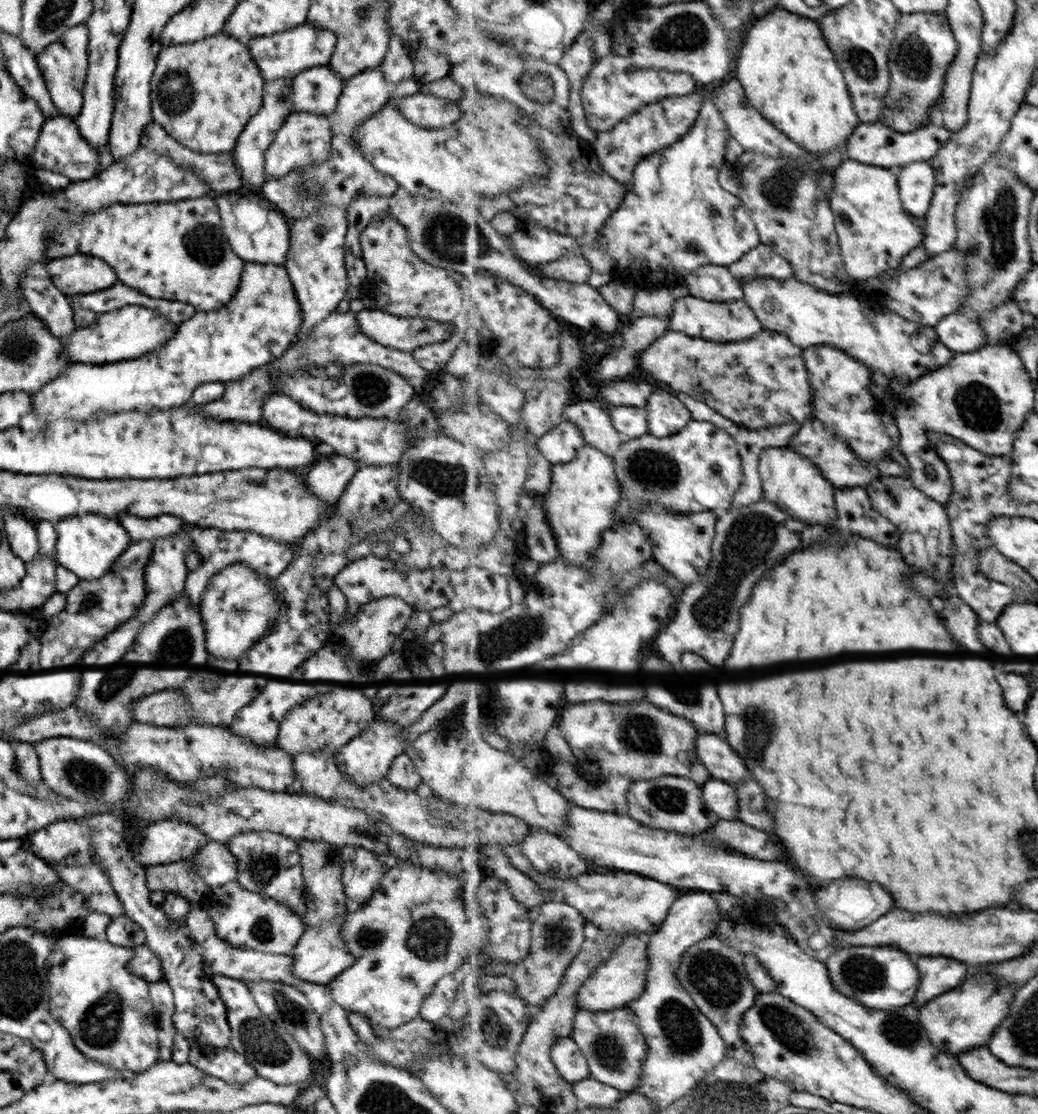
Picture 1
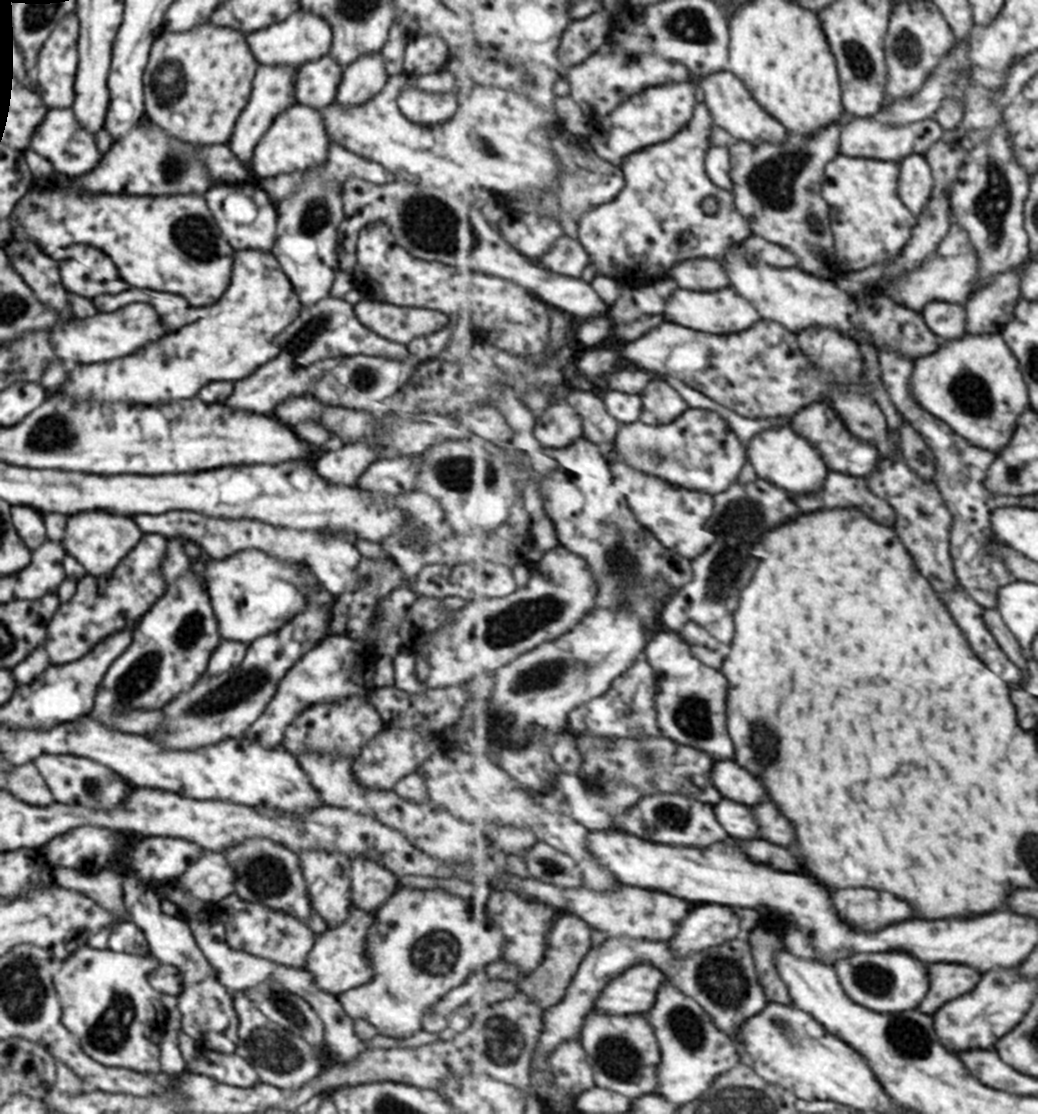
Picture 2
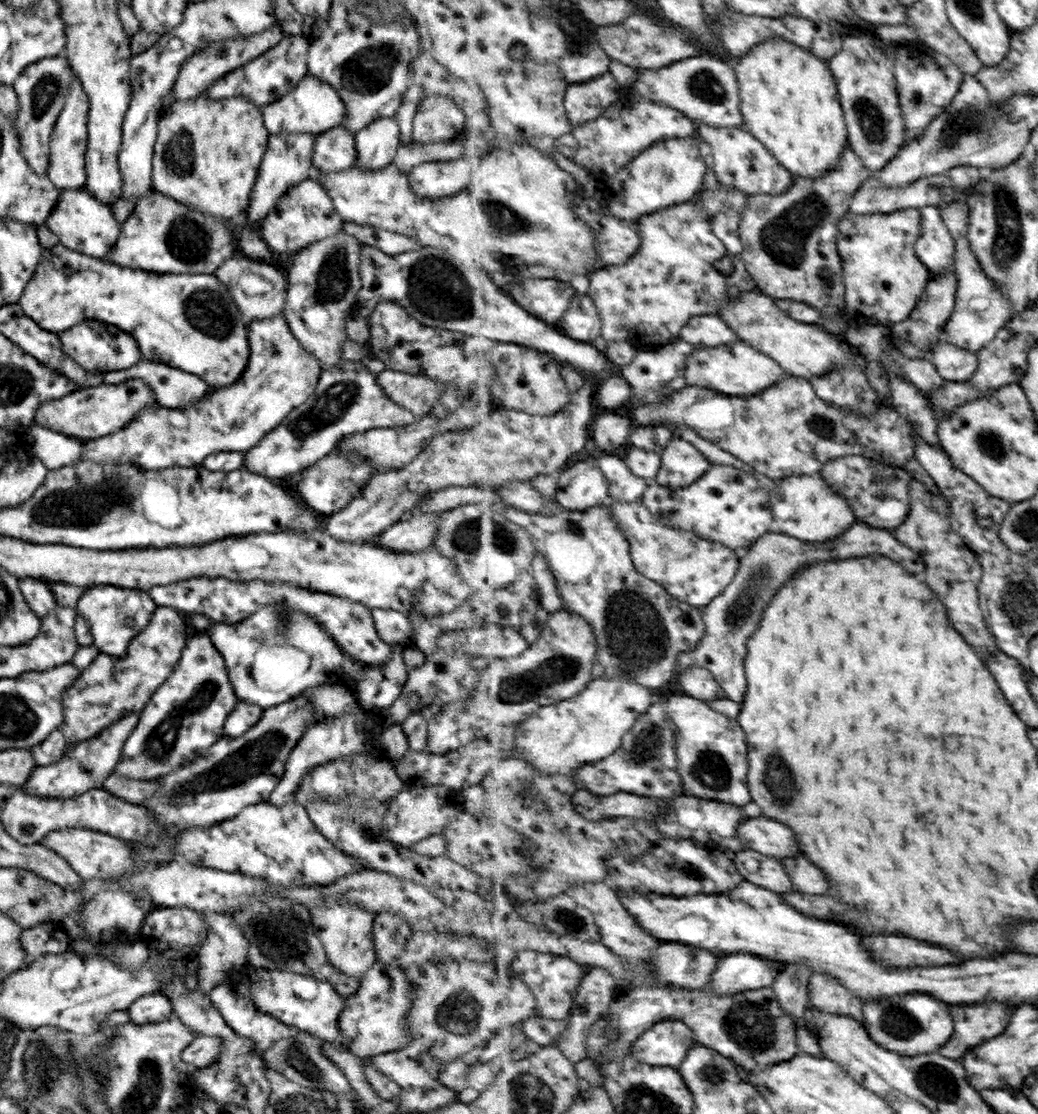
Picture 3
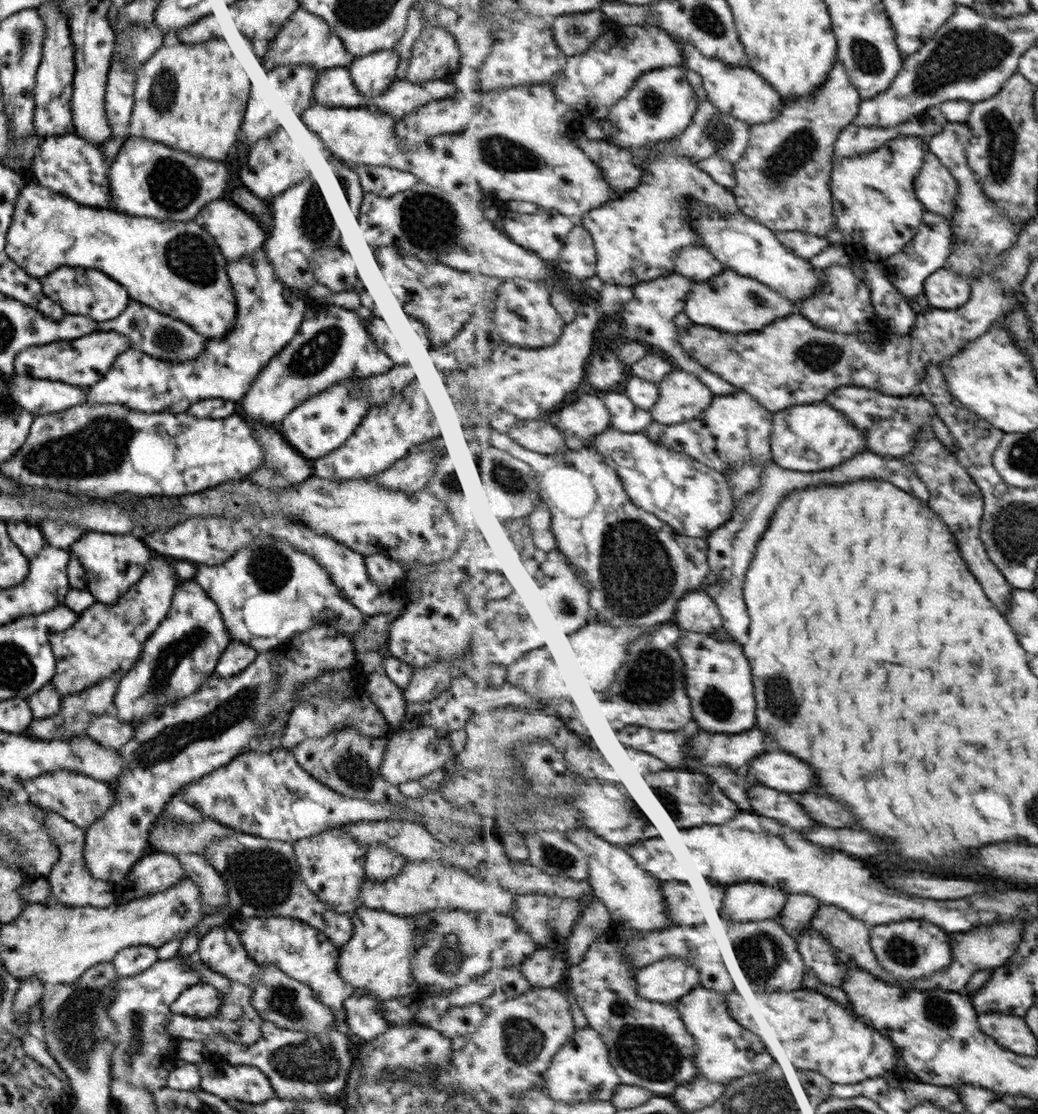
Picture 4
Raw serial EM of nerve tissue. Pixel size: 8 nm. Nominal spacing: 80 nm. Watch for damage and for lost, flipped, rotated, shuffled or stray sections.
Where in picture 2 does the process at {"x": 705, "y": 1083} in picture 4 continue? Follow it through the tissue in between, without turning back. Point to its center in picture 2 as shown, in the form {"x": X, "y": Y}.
{"x": 652, "y": 1109}

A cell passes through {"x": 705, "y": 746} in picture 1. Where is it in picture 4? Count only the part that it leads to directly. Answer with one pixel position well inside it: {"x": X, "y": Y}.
{"x": 779, "y": 771}

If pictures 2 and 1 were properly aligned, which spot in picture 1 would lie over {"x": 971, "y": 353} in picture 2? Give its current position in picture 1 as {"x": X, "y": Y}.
{"x": 978, "y": 364}

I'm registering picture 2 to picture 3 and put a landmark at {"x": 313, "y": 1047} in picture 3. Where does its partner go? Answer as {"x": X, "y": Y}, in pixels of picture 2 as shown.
{"x": 287, "y": 980}

